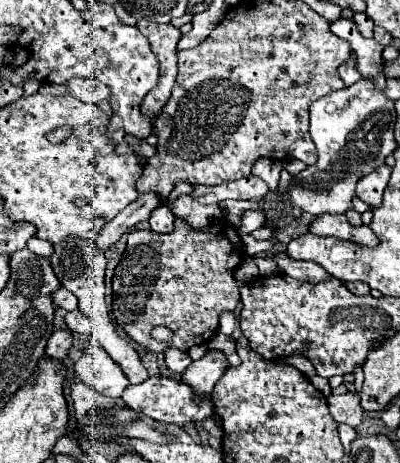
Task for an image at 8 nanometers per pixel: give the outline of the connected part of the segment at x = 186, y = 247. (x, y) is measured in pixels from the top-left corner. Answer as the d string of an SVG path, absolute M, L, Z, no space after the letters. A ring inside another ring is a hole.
M177 219L175 231L167 235L133 231L113 275L113 319L135 343L155 353L169 347L187 351L193 345L207 343L219 329L221 311L233 311L239 303L233 271L243 259L243 241L227 219L203 229L191 229L185 219ZM157 325L169 327L173 339L167 343L153 341L151 331Z

